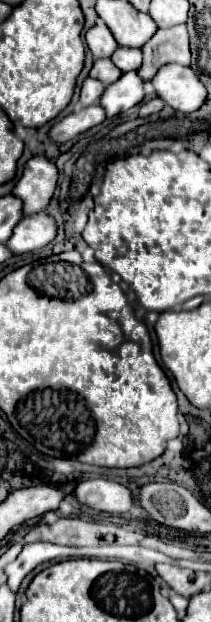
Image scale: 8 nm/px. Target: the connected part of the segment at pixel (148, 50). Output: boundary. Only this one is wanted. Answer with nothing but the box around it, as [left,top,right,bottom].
[137,24,189,80]

